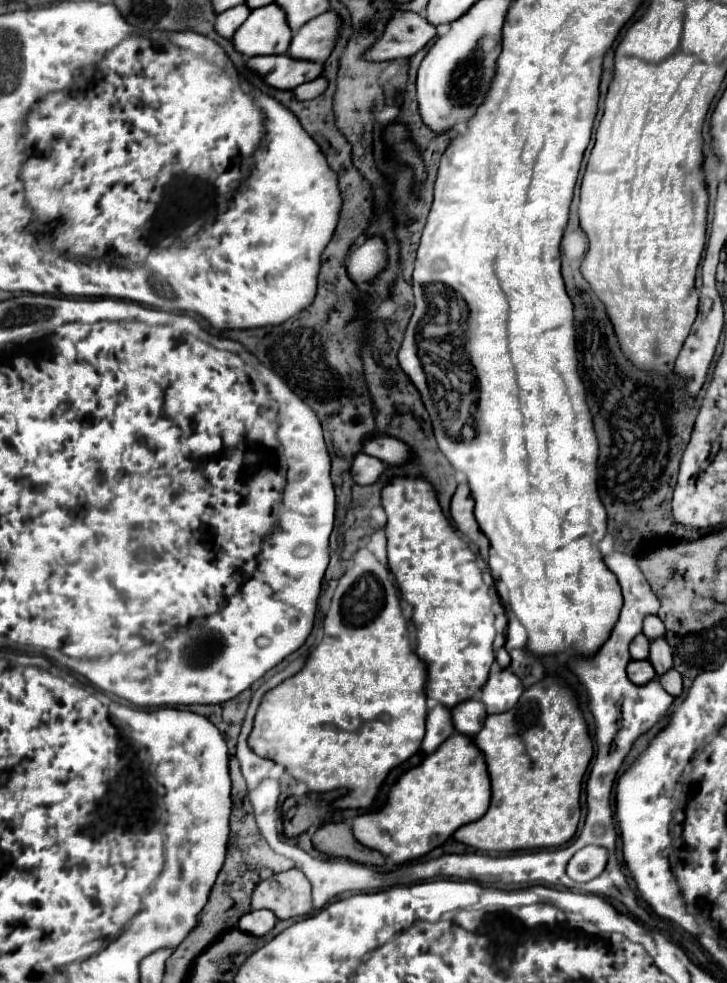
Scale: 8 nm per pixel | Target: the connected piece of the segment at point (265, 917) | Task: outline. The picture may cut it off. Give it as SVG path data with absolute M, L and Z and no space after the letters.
M252 910L244 914L238 922L238 928L250 936L264 936L276 924L276 916L270 910Z

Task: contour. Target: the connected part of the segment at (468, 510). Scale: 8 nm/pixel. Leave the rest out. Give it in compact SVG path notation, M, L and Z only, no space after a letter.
M460 484L456 494L452 496L452 504L450 504L450 514L452 520L456 522L458 530L470 540L480 547L480 526L474 518L474 500L470 496L470 490L466 484Z

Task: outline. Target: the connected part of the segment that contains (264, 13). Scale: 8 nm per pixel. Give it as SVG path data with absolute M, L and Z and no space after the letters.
M278 4L252 10L248 20L236 30L232 42L234 48L248 58L262 54L286 54L292 42L286 12Z

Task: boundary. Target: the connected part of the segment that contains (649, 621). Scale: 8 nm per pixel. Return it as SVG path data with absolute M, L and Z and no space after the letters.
M648 614L648 616L644 618L644 630L642 630L642 632L646 634L648 640L650 640L650 638L658 638L658 634L664 634L662 620L660 620L658 616L654 616L654 614Z

